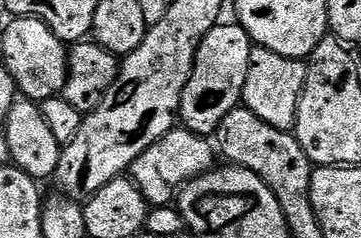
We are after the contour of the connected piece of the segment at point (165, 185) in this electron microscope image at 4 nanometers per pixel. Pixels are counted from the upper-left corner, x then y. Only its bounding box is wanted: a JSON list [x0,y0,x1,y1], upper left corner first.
[128,126,216,208]

